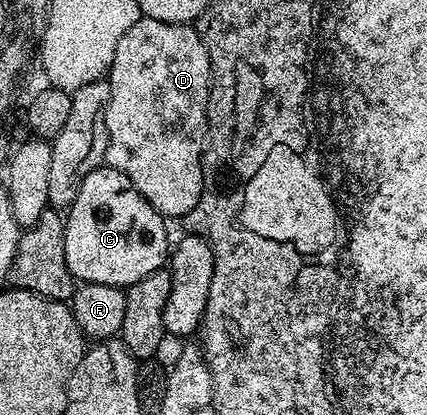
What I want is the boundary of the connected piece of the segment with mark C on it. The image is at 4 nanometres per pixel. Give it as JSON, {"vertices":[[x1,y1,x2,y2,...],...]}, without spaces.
{"vertices":[[103,165,88,173,65,220,64,257,75,280,82,283,125,289,167,262,167,220,116,169]]}

